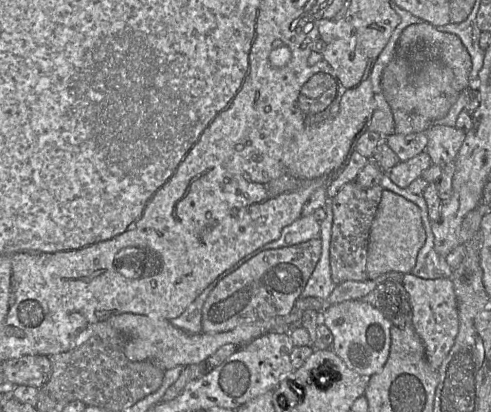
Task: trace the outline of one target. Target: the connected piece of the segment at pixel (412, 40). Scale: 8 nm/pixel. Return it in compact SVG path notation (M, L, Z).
M428 22L411 24L402 31L393 52L396 52L399 56L407 56L412 63L439 60L452 70L454 75L453 87L458 92L470 88L471 57L459 37L453 33L439 31Z

